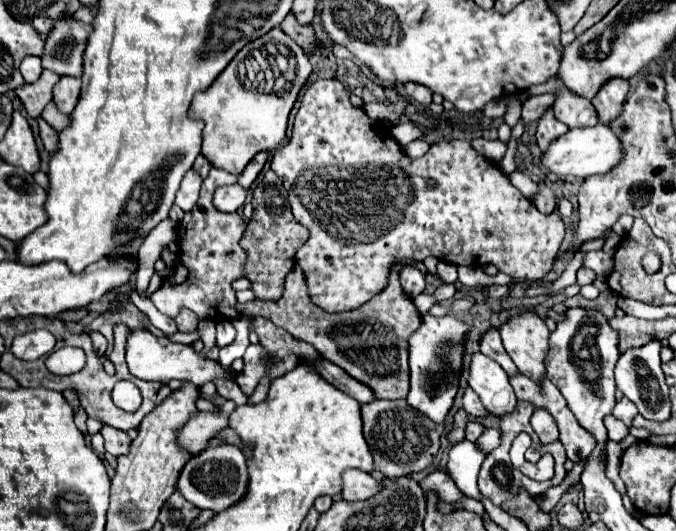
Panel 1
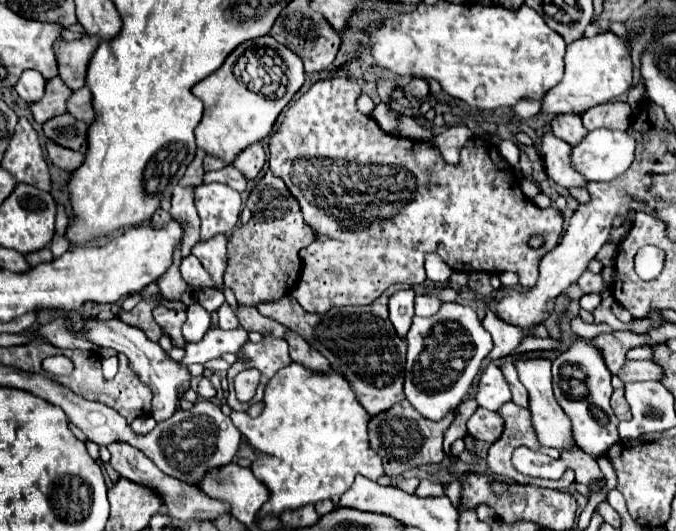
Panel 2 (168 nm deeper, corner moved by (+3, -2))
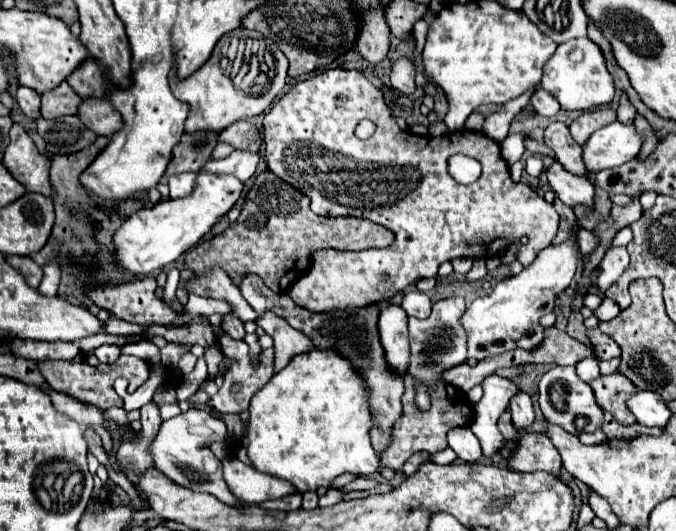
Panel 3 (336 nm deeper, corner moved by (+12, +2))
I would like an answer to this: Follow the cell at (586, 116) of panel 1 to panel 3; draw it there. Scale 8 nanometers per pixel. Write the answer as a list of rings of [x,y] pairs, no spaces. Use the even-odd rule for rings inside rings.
[[[552,122],[544,132],[544,142],[548,148],[554,150],[556,160],[560,160],[560,164],[564,164],[564,168],[568,168],[574,174],[586,174],[586,168],[582,164],[580,146],[572,138],[568,124]]]

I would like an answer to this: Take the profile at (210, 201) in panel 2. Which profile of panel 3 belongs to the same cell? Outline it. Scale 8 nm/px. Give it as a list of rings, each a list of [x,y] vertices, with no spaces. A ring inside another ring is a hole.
[[[188,172],[188,174],[176,174],[170,178],[168,186],[170,186],[170,198],[186,198],[192,194],[194,186],[196,186],[196,172]]]

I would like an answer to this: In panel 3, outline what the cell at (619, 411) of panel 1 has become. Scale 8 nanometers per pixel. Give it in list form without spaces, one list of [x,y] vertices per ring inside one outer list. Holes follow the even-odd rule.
[[[622,374],[600,376],[600,378],[592,380],[590,386],[596,394],[596,402],[606,412],[610,412],[620,424],[634,422],[632,412],[628,412],[628,408],[626,408],[626,398],[628,398],[628,392],[632,392],[634,384],[626,376],[622,376]]]

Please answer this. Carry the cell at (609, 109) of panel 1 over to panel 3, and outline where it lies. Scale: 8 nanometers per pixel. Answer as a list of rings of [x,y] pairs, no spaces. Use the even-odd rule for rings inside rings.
[[[596,108],[596,110],[588,110],[582,112],[572,124],[570,124],[570,132],[574,136],[574,140],[578,144],[584,144],[584,140],[588,140],[588,136],[592,132],[596,132],[596,128],[602,128],[610,122],[616,120],[616,112],[612,108]]]

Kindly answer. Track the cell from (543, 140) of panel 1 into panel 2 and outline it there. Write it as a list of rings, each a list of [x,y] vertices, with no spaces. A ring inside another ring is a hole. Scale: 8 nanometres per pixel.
[[[551,132],[543,136],[541,156],[545,160],[547,176],[559,186],[563,188],[575,188],[575,186],[585,188],[587,186],[585,176],[581,176],[571,164],[571,146],[559,140],[557,136],[553,136]]]

